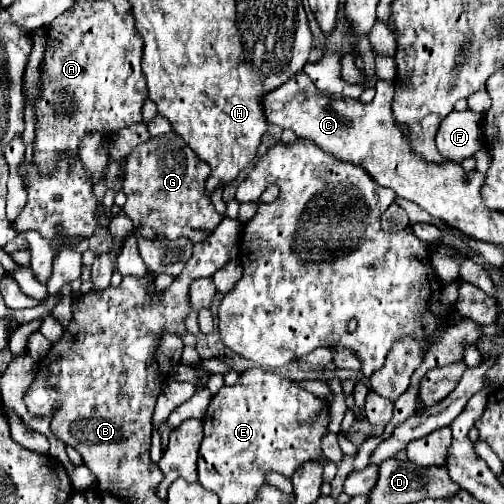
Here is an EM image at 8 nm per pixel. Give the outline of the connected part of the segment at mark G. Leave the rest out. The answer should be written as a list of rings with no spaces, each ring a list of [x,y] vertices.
[[[169,132],[157,138],[149,138],[127,156],[123,180],[127,202],[123,212],[133,220],[137,234],[145,238],[175,240],[187,236],[193,244],[197,244],[199,240],[207,238],[223,220],[205,194],[207,178],[209,164],[197,158],[197,154],[183,142],[179,134]]]

